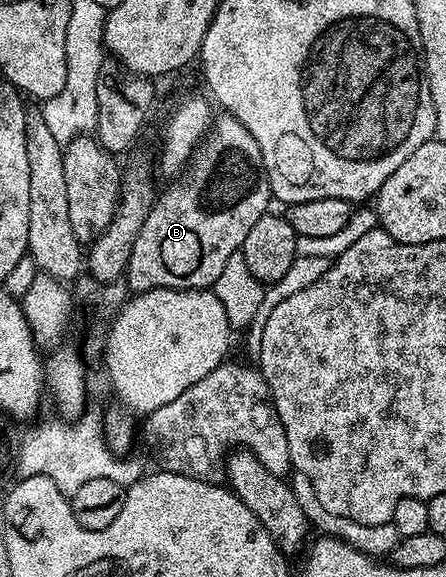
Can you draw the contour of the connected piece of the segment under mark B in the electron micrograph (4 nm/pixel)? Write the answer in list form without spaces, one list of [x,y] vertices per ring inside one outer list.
[[[223,113],[222,118],[215,117],[210,123],[210,130],[202,137],[202,142],[194,150],[194,154],[190,157],[189,163],[185,171],[173,179],[174,182],[166,191],[157,195],[152,212],[148,212],[148,220],[144,220],[144,228],[140,228],[140,236],[136,236],[136,244],[132,244],[132,256],[126,265],[126,273],[124,282],[131,286],[131,291],[141,292],[144,290],[204,290],[213,287],[218,278],[224,272],[224,264],[228,264],[228,256],[239,253],[241,251],[244,240],[248,236],[248,232],[256,224],[256,220],[260,220],[260,216],[264,216],[270,209],[272,203],[272,195],[270,185],[266,179],[266,173],[262,167],[262,153],[256,144],[256,140],[252,140],[252,132],[248,132],[248,128],[244,128],[244,124],[240,124],[240,120],[236,120],[232,115]]]

